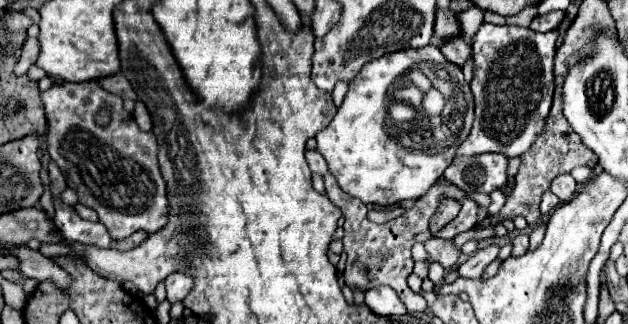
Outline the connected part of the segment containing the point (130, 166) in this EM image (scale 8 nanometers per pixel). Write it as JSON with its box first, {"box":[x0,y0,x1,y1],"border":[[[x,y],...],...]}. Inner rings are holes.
{"box":[40,82,168,240],"border":[[[66,82],[66,84],[54,84],[52,88],[44,90],[40,100],[44,104],[46,120],[48,120],[50,158],[60,166],[68,186],[78,194],[78,200],[84,206],[96,210],[100,222],[108,228],[110,236],[114,240],[122,240],[136,230],[146,230],[148,234],[154,230],[160,230],[166,224],[168,202],[166,202],[164,180],[156,164],[156,138],[152,136],[152,132],[142,132],[138,124],[134,122],[134,118],[124,112],[122,98],[102,90],[96,82],[82,82],[82,84]],[[104,108],[110,110],[112,122],[108,122],[106,126],[100,126],[96,122],[96,116]]]}

